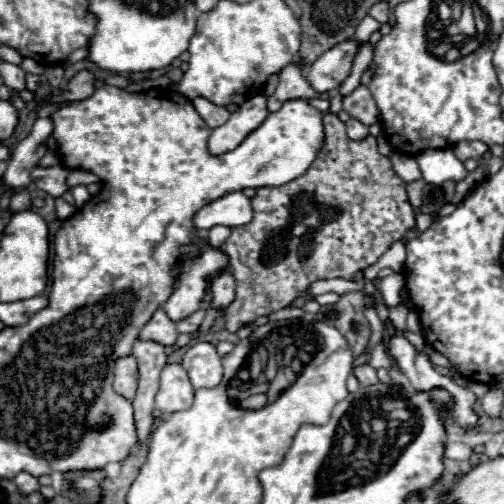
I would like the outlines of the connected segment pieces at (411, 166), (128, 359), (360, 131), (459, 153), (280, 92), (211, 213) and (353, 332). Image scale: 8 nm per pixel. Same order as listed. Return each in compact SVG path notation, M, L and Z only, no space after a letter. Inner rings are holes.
M395 152L391 156L391 164L393 164L393 170L397 172L397 176L403 180L403 182L415 182L419 180L419 166L417 162L411 158L411 156L405 156L405 154L399 154Z
M123 356L115 360L113 388L127 400L133 400L137 390L137 362L133 356Z
M351 118L351 120L347 122L347 136L349 136L351 140L363 140L363 138L369 136L369 130L367 130L365 124L361 124L359 120Z
M457 142L453 146L453 152L461 162L465 162L467 158L481 158L487 150L489 146L485 142Z
M293 62L279 72L279 86L273 92L273 96L267 98L267 110L277 112L285 102L297 100L297 98L315 98L317 92L307 84L303 76L303 64Z
M229 192L215 202L203 206L195 216L193 216L193 226L199 232L207 232L213 226L243 226L251 222L253 218L253 208L251 200L243 192Z
M351 292L341 296L341 300L329 308L329 324L345 336L355 358L371 338L371 326L363 316L363 308L369 304L373 304L373 298L367 298L363 292Z

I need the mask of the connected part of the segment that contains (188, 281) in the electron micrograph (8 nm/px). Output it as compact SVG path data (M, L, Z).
M205 242L197 256L191 256L183 262L183 270L177 276L169 300L163 304L165 314L179 322L181 318L193 314L201 308L205 290L211 286L213 276L223 272L229 264L229 256L223 250L213 248Z

